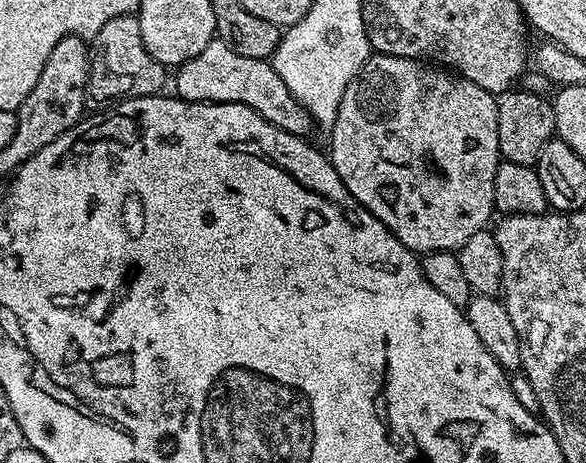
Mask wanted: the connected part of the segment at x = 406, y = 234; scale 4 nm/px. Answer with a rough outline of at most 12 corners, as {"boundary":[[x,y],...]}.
{"boundary":[[374,53],[328,131],[408,250],[494,217],[497,98]]}

